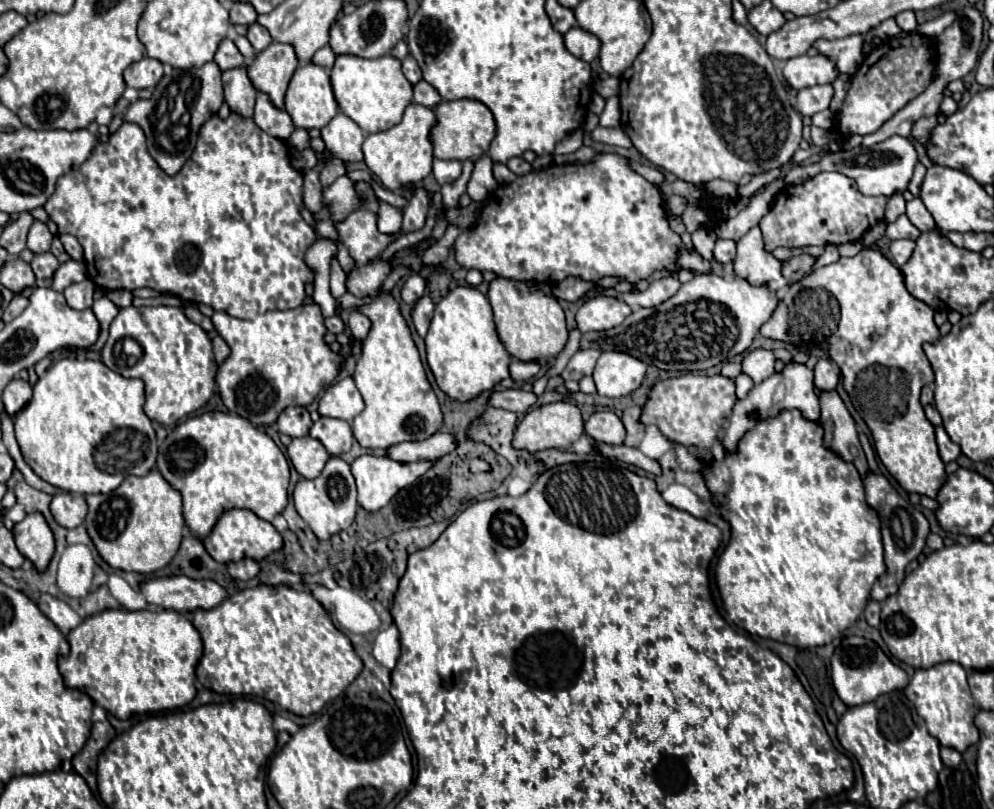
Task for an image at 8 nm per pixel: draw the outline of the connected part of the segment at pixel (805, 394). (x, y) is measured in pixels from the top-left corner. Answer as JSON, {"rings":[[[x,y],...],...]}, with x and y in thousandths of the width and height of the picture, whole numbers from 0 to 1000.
{"rings":[[[791,450],[791,455],[785,460],[785,462],[779,462],[775,465],[773,470],[769,470],[767,475],[759,477],[753,489],[748,494],[742,494],[738,507],[736,507],[736,517],[734,517],[734,527],[728,536],[728,556],[730,559],[738,559],[740,556],[740,549],[744,546],[744,541],[761,529],[767,519],[777,519],[781,517],[787,507],[793,507],[793,504],[801,504],[807,509],[807,514],[815,522],[823,522],[825,519],[825,499],[823,499],[823,487],[821,487],[821,480],[819,480],[819,472],[817,472],[817,457],[811,455],[809,450]]]}

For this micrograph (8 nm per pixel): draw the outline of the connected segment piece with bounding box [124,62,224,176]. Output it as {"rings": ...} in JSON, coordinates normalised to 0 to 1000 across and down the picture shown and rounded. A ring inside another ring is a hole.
{"rings":[[[207,77],[203,84],[191,84],[191,87],[175,84],[157,104],[149,124],[139,124],[131,129],[125,148],[135,151],[145,161],[149,188],[167,215],[173,218],[185,205],[185,200],[191,195],[197,180],[203,153],[221,136],[225,126],[221,91],[223,89],[217,77]],[[181,156],[187,156],[187,161],[179,163]]]}

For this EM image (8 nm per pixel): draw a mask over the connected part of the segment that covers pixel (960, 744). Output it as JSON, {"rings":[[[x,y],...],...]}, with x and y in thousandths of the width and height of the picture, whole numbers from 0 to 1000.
{"rings":[[[948,818],[932,828],[922,828],[909,858],[920,870],[922,880],[932,890],[936,907],[940,907],[948,922],[970,930],[974,922],[984,917],[984,900],[980,897],[980,865],[972,843],[972,831],[964,818]]]}

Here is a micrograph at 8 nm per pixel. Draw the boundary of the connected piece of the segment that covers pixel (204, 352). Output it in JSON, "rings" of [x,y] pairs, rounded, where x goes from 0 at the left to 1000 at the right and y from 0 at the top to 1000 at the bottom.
{"rings":[[[129,378],[111,400],[103,447],[125,467],[141,467],[147,477],[147,514],[163,527],[177,524],[203,504],[215,487],[217,447],[207,410],[191,398],[183,381]]]}

